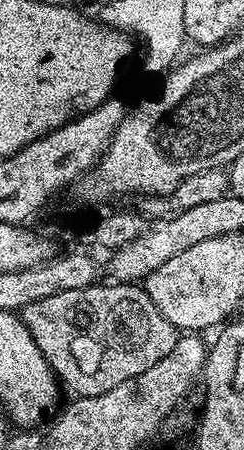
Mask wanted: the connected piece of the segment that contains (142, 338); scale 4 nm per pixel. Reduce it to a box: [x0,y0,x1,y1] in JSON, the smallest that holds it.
[21,283,181,397]

